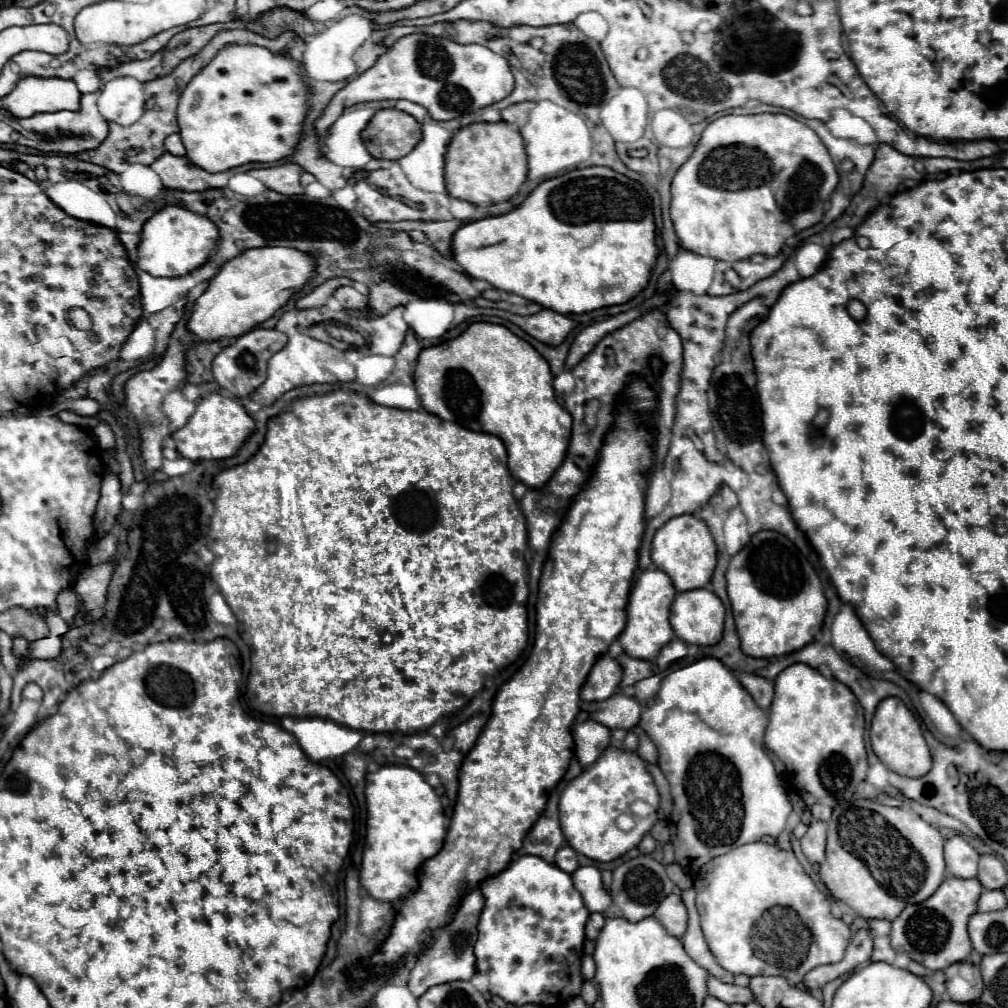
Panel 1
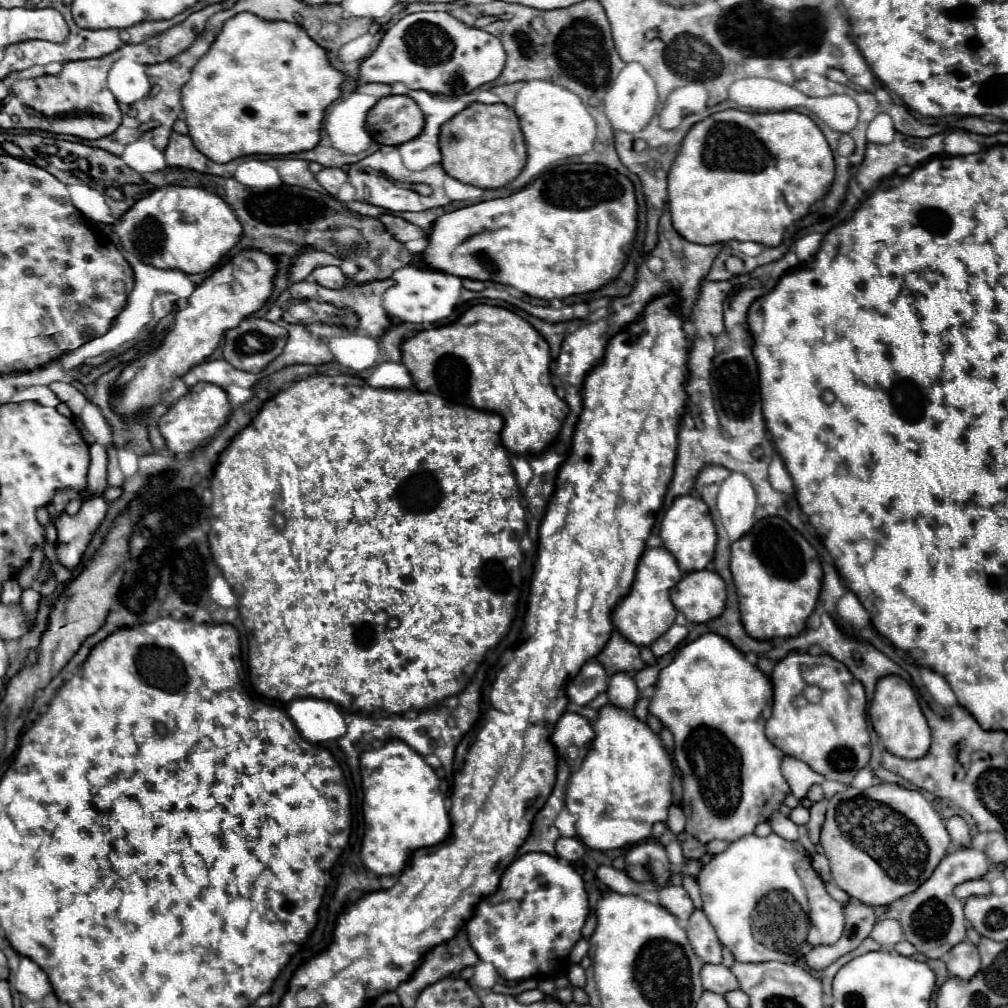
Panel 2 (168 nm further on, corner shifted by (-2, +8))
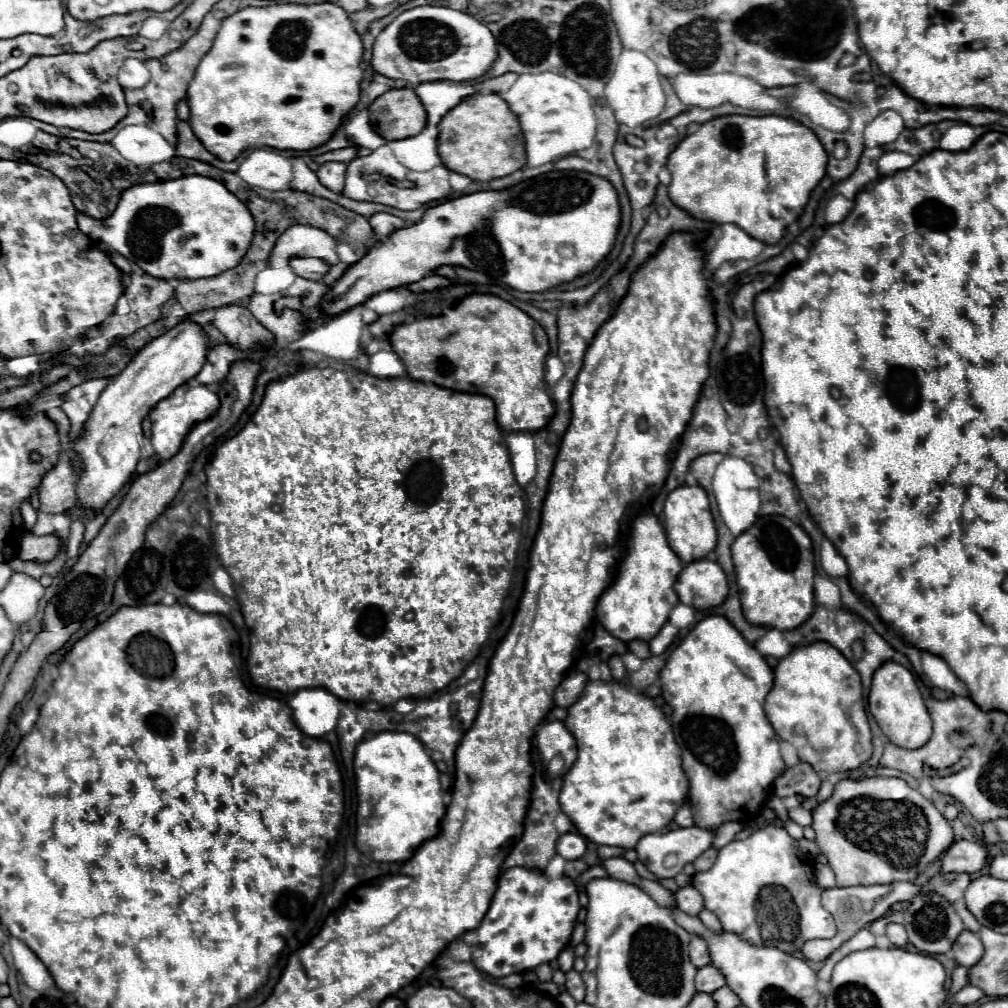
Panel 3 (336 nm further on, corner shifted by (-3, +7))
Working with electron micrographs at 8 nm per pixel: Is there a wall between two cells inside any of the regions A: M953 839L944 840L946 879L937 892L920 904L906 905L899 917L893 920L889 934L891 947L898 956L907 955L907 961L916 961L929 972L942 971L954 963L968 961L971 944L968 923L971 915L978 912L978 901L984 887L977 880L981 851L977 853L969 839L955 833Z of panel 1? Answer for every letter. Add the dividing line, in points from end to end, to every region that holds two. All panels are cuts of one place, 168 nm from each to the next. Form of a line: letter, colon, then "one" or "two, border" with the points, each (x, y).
A: two, border (946, 876), (962, 879), (976, 878)

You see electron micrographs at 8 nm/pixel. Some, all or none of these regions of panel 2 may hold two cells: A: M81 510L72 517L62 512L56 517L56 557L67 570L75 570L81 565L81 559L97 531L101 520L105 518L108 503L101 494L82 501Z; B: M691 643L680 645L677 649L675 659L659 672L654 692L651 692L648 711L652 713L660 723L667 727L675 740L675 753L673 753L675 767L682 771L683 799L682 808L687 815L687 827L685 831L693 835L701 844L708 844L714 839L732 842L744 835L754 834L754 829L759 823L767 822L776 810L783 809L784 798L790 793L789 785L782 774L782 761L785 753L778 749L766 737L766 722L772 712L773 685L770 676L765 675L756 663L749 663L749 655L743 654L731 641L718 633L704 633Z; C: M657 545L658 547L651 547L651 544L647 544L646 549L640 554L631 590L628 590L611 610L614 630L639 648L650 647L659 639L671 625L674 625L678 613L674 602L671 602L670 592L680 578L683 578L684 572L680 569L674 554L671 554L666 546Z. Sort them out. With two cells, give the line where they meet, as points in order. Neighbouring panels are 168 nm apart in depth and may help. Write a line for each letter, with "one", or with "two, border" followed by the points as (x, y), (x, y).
A: one
B: one
C: one

